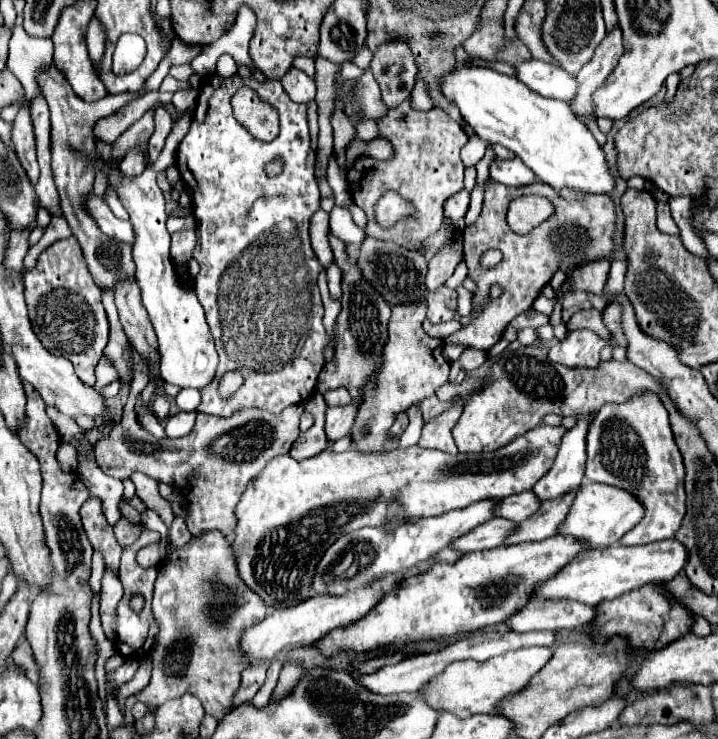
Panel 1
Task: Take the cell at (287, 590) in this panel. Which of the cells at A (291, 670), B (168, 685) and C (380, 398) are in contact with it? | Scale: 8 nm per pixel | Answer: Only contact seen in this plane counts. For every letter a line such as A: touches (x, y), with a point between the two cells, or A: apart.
A: apart
B: touches (242, 578)
C: touches (372, 451)

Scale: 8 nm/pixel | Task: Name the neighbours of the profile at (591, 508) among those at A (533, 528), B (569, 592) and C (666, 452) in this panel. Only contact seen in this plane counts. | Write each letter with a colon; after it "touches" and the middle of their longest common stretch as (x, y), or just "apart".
A: touches (567, 512)
B: touches (604, 547)
C: touches (630, 493)

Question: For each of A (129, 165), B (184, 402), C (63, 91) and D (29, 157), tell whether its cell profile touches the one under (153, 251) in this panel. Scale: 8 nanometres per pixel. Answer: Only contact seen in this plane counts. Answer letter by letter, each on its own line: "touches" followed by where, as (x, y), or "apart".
A: touches (131, 177)
B: touches (191, 387)
C: touches (132, 261)
D: apart

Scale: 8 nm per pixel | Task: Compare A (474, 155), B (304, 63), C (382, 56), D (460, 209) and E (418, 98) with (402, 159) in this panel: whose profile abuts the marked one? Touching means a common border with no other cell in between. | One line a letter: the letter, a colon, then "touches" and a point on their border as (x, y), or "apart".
A: touches (460, 153)
B: apart
C: touches (400, 104)
D: touches (447, 199)
E: touches (417, 109)

